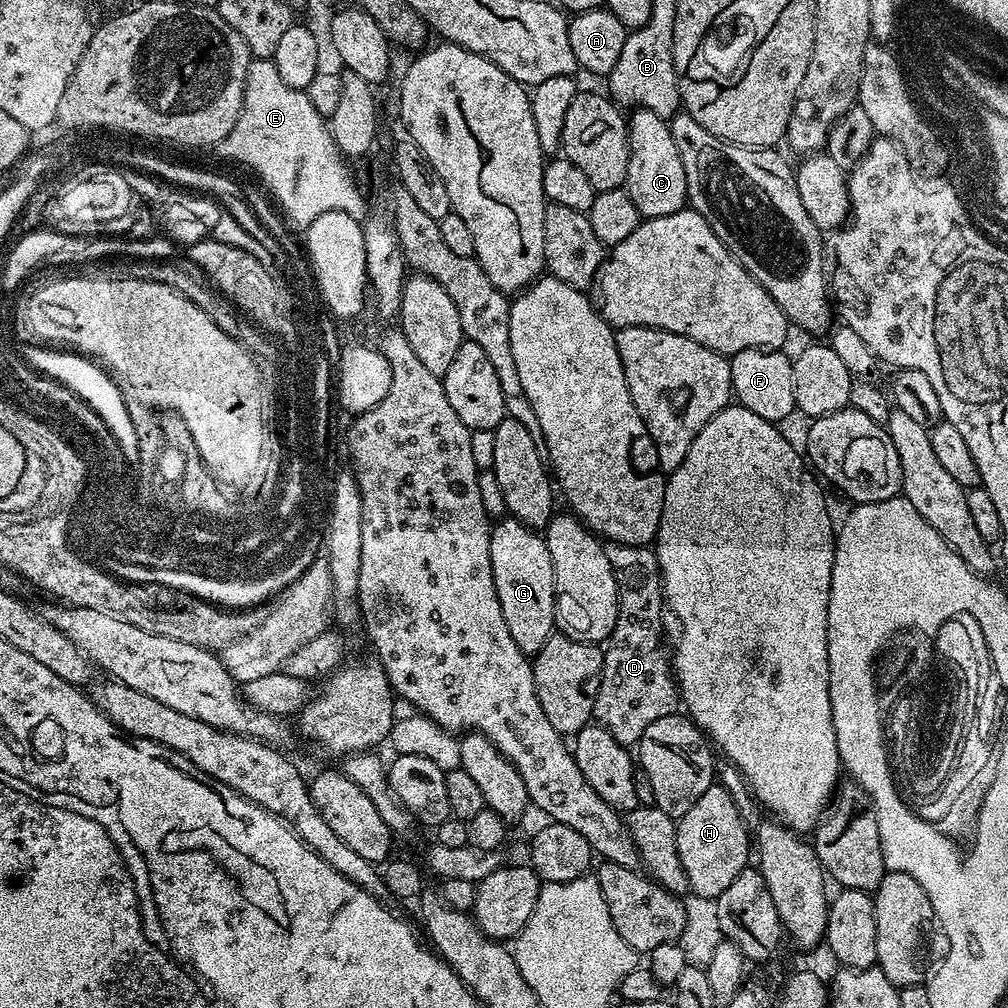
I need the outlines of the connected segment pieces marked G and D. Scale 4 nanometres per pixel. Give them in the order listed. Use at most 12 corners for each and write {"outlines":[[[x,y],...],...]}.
{"outlines":[[[521,520],[491,525],[490,570],[526,654],[554,632],[550,550]],[[608,542],[618,603],[592,714],[632,746],[677,711],[655,551]]]}

